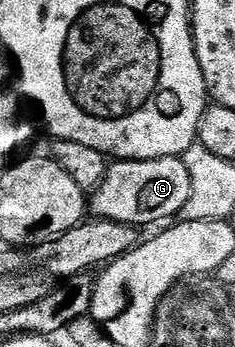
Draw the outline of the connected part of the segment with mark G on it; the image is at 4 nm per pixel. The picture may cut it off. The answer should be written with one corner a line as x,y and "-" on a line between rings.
183,157
116,160
105,169
99,186
91,191
90,210
95,217
143,228
163,218
175,219
186,200
190,200
191,187

